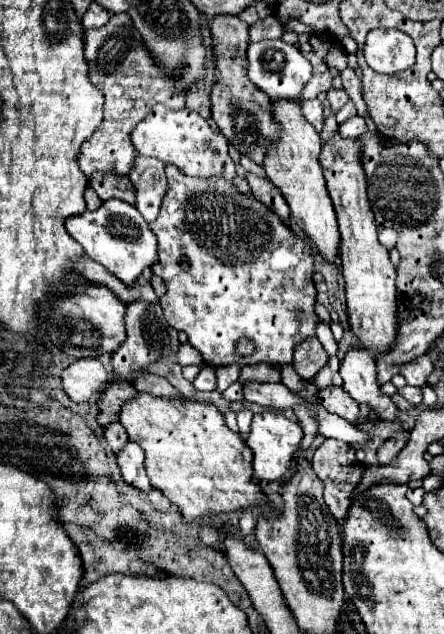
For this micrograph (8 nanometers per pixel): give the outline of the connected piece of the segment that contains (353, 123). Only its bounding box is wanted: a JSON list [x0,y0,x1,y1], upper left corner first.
[339,116,367,138]

